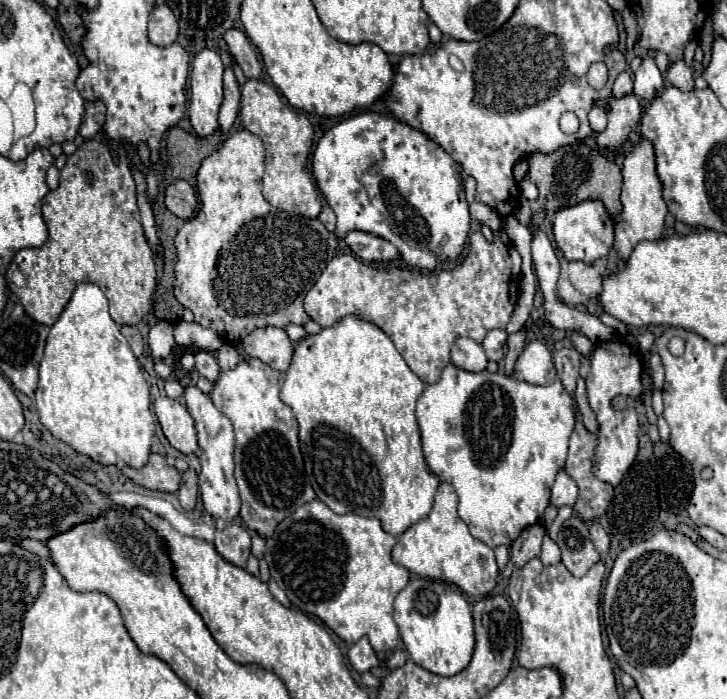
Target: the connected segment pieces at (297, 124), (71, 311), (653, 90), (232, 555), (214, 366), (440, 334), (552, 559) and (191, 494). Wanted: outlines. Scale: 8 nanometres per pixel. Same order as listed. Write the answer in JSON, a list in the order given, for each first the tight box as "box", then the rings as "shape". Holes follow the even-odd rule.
[{"box":[240,78,322,218],"shape":[[[256,78],[246,80],[240,86],[240,120],[246,130],[258,134],[266,148],[266,172],[262,177],[264,198],[280,210],[290,214],[318,218],[322,210],[322,194],[312,182],[312,174],[308,170],[308,156],[312,148],[314,128],[304,112],[286,106],[278,92]]]},{"box":[36,282,155,468],"shape":[[[80,282],[58,320],[52,324],[46,340],[46,352],[38,366],[40,382],[36,388],[36,410],[42,426],[56,438],[72,446],[78,454],[92,458],[104,466],[124,462],[132,468],[142,468],[148,462],[150,444],[154,436],[155,418],[150,412],[150,392],[148,382],[140,370],[136,356],[132,354],[126,338],[120,334],[120,324],[116,324],[108,314],[108,300],[96,284]],[[94,378],[108,378],[110,386]]]},{"box":[634,54,664,100],"shape":[[[648,54],[642,58],[640,68],[634,72],[634,96],[642,100],[652,100],[664,86],[664,78],[654,62],[654,58]]]},{"box":[214,524,250,568],"shape":[[[226,524],[222,530],[216,530],[214,546],[218,554],[234,566],[246,568],[250,556],[250,534],[240,524]]]},{"box":[194,350,220,382],"shape":[[[196,350],[194,356],[196,356],[196,370],[202,376],[206,376],[210,382],[216,382],[218,372],[220,372],[220,366],[218,366],[216,358],[210,352],[206,352],[206,350]]]},{"box":[304,230,522,384],"shape":[[[494,230],[494,242],[488,242],[482,236],[482,232],[472,232],[468,256],[456,268],[442,270],[438,274],[432,272],[422,274],[418,270],[400,268],[400,266],[376,266],[350,254],[334,256],[320,274],[320,278],[316,280],[316,284],[306,294],[304,310],[322,328],[336,324],[340,318],[348,314],[364,316],[366,320],[374,322],[390,336],[396,350],[402,354],[404,362],[408,364],[408,368],[422,382],[430,384],[440,378],[442,368],[450,362],[450,346],[456,338],[468,336],[480,344],[490,330],[506,328],[512,310],[516,306],[516,300],[520,296],[520,274],[522,274],[522,258],[514,248],[514,244],[508,240],[504,230]]]},{"box":[540,534,560,564],"shape":[[[548,534],[544,536],[540,560],[542,560],[544,564],[556,564],[556,562],[560,562],[560,548],[558,548],[558,544],[556,544]]]},{"box":[178,468,198,510],"shape":[[[188,468],[182,474],[182,482],[180,482],[180,490],[178,490],[178,500],[182,510],[194,510],[196,502],[198,502],[198,478],[194,468]]]}]

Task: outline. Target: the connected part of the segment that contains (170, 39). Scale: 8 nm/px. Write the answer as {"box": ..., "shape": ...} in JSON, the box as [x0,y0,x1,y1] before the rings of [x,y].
{"box":[148,4,178,46],"shape":[[[166,4],[156,6],[148,18],[148,40],[156,46],[168,46],[176,42],[176,36],[178,36],[178,22],[172,10]]]}

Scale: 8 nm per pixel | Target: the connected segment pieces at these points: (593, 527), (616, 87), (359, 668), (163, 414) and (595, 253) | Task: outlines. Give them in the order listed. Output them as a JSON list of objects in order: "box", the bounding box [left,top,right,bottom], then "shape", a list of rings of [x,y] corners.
[{"box":[590,520,610,552],"shape":[[[592,520],[592,524],[590,524],[590,540],[598,552],[608,552],[610,540],[608,540],[608,534],[604,532],[604,528],[600,526],[598,520]]]},{"box":[612,71,633,98],"shape":[[[623,71],[618,75],[612,87],[612,95],[615,98],[621,98],[626,94],[633,92],[633,80],[631,74]]]},{"box":[348,638,380,674],"shape":[[[360,638],[356,644],[352,644],[348,648],[348,660],[350,660],[352,668],[360,674],[372,670],[374,666],[380,666],[380,660],[378,660],[374,648],[370,646],[368,638]]]},{"box":[154,396,198,454],"shape":[[[160,396],[154,400],[154,414],[162,426],[168,442],[182,454],[194,454],[198,450],[196,430],[192,416],[188,410],[168,396]]]},{"box":[552,200,614,264],"shape":[[[584,200],[568,208],[556,210],[554,224],[552,224],[554,240],[558,248],[562,250],[566,260],[580,260],[586,264],[596,262],[598,258],[606,256],[614,242],[614,220],[606,212],[604,204],[600,200]]]}]

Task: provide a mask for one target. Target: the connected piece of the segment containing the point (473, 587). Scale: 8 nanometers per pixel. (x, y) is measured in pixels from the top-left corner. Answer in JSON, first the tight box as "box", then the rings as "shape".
{"box":[392,482,498,596],"shape":[[[442,482],[430,514],[398,536],[398,542],[392,548],[392,562],[418,576],[452,582],[468,596],[486,596],[494,588],[498,576],[494,550],[470,536],[468,526],[458,518],[456,506],[458,498],[454,488],[448,482]]]}

